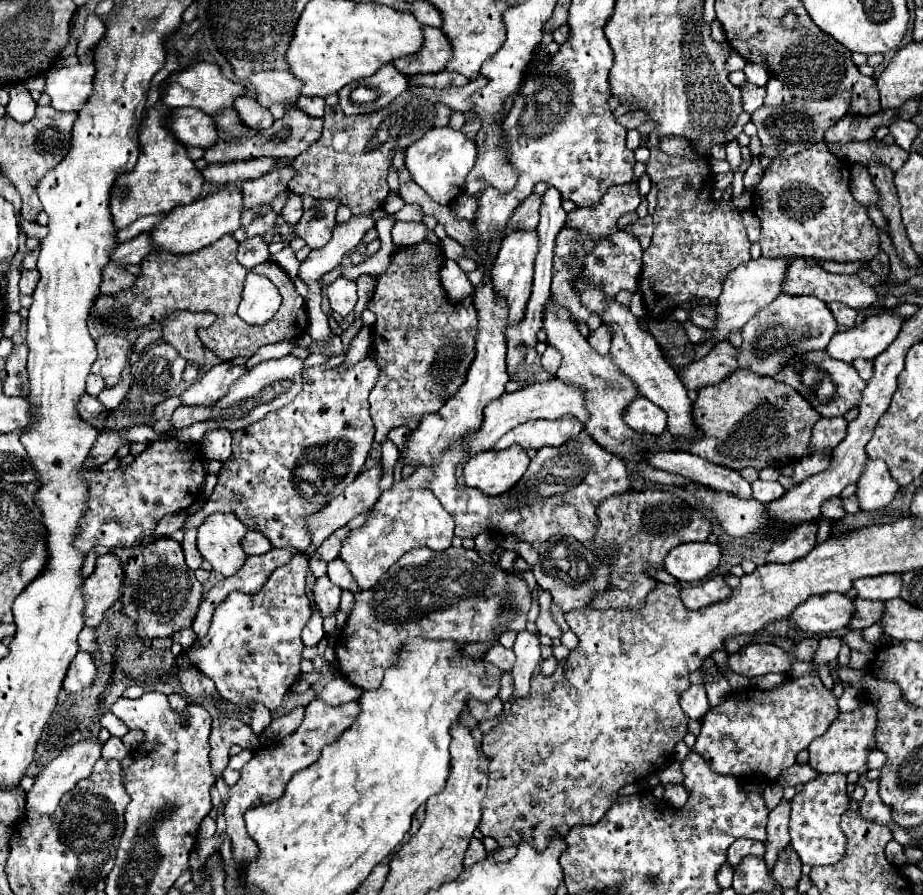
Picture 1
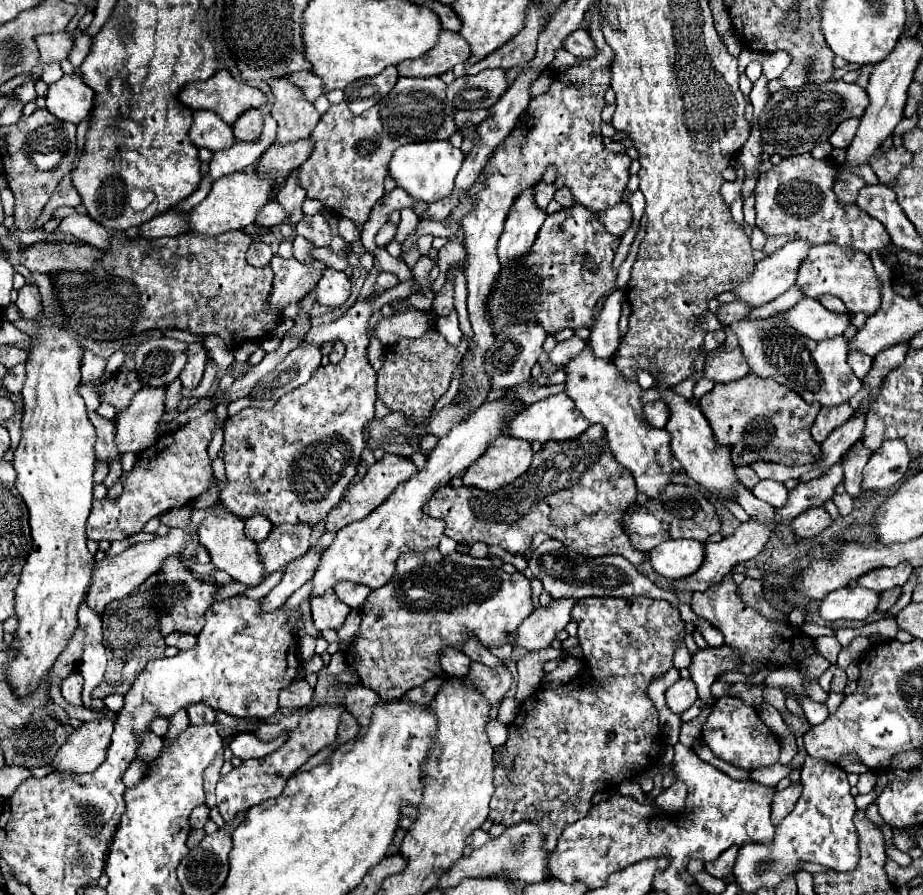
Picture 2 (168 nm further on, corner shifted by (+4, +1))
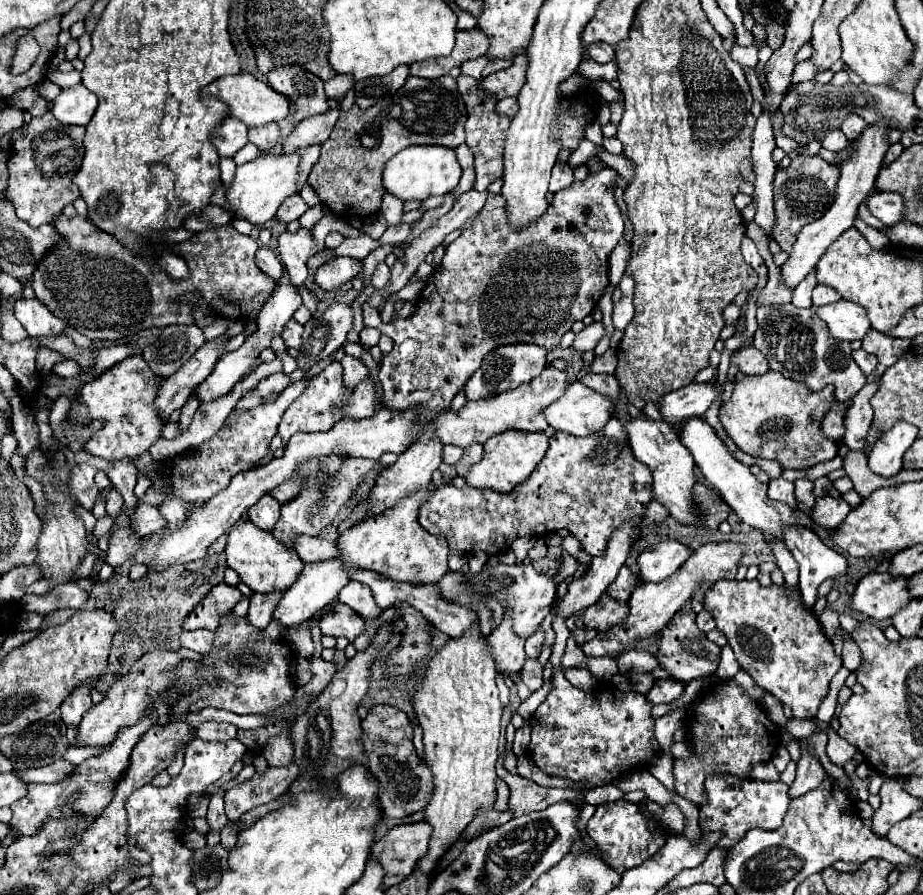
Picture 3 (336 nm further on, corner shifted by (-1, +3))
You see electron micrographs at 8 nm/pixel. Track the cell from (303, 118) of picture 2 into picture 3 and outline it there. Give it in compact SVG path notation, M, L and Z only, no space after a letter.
M279 67L269 73L267 79L275 91L285 93L293 101L295 111L291 113L291 119L295 123L329 109L327 97L323 93L323 81L311 71L301 67Z

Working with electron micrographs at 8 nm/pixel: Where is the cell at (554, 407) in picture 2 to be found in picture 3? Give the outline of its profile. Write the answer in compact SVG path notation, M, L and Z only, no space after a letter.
M575 381L545 409L545 419L557 431L585 437L605 427L611 407L613 403L607 397Z

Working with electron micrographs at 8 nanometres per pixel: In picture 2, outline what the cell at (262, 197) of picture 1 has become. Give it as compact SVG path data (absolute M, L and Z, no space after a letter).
M312 137L286 145L270 145L266 153L260 157L256 171L258 173L278 171L278 187L280 187L288 177L288 171L292 171L292 167L300 167L310 157L310 153L312 153Z

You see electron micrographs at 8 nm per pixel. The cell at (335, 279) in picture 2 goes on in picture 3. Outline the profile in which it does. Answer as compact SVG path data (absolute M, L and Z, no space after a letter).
M335 257L315 271L315 283L323 291L341 291L359 273L359 263L353 257Z

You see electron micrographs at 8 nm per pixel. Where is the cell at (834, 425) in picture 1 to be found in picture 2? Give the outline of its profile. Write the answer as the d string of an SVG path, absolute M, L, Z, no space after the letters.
M842 403L838 407L822 407L814 425L812 425L812 437L816 443L822 443L836 427L846 423L854 415L854 409L848 403Z

